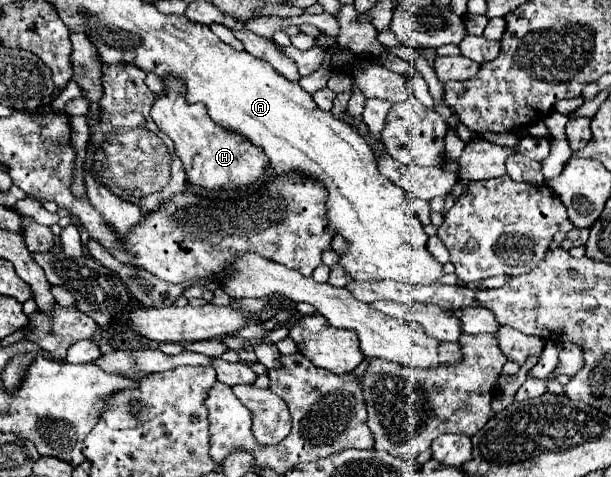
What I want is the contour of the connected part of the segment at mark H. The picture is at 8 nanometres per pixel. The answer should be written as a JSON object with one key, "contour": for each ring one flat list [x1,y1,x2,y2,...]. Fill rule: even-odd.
{"contour":[[170,74,162,82,164,82,164,94,156,96,150,116,156,122,156,126,174,140,176,156,182,160,188,180,206,190,222,190,222,188,238,190,256,184,262,178,264,168,268,166,262,148,258,148,238,132,214,124,204,104,188,104,186,84,180,78,176,80]]}

